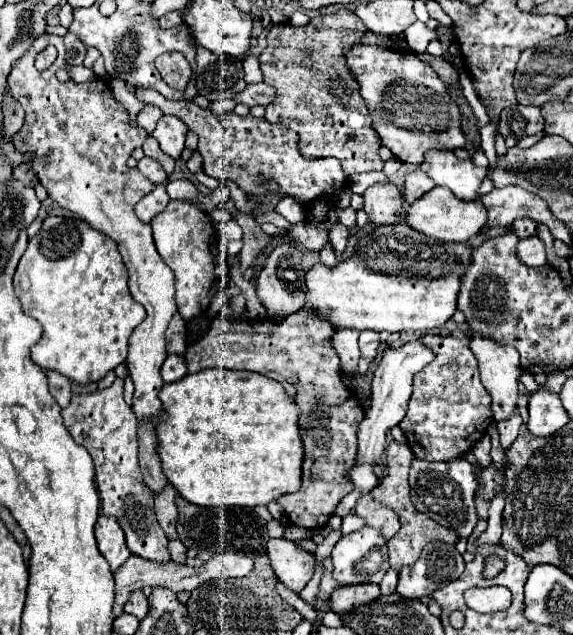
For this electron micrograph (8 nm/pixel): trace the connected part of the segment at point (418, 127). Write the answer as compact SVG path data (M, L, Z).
M355 45L347 53L347 65L361 87L361 97L373 119L373 129L381 135L383 145L403 163L421 165L427 149L465 147L459 107L447 93L437 73L411 53L389 51L379 45Z

